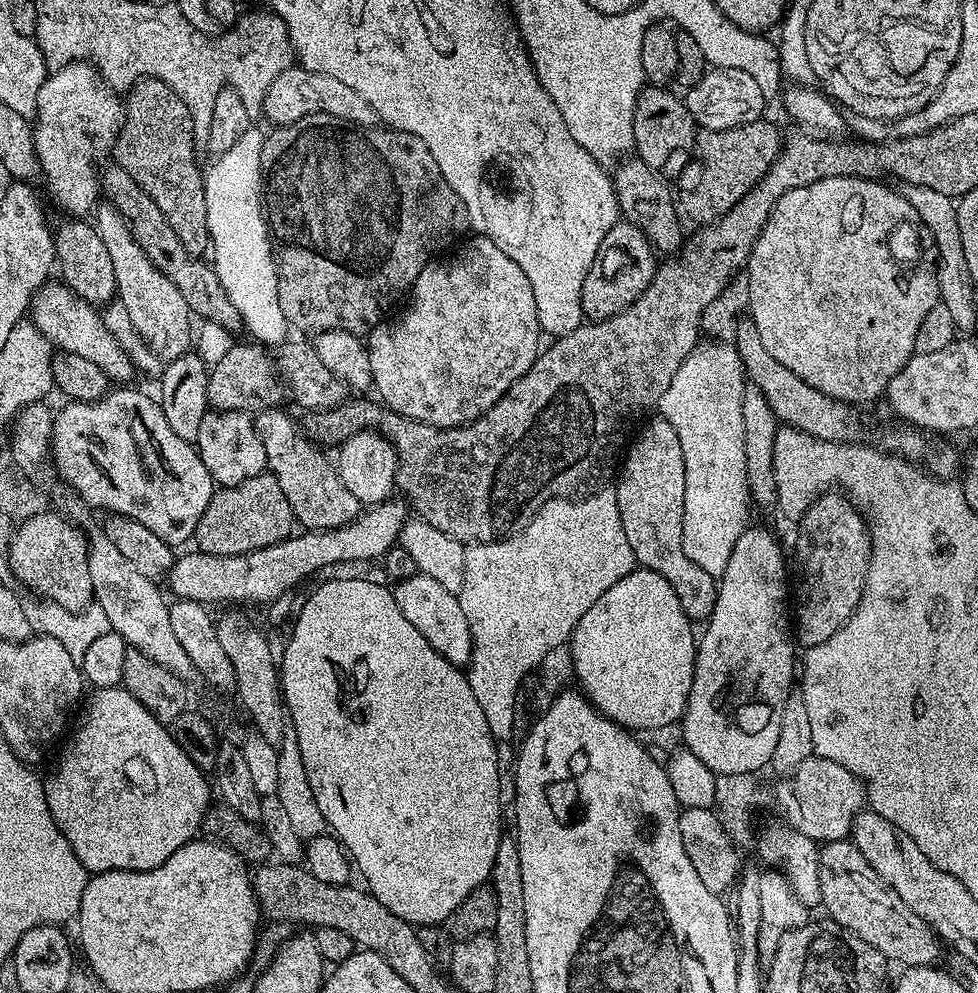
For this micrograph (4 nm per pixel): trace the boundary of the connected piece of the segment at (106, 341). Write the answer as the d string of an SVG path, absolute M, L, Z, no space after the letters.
M45 283L33 296L30 303L30 320L41 334L52 341L61 352L78 354L102 370L110 382L124 386L129 383L132 375L137 375L138 369L132 360L122 350L120 341L104 325L103 315L93 305L86 303L81 296L74 295L63 283Z

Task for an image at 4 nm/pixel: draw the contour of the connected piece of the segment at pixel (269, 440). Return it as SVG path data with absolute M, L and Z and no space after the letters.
M280 406L266 408L257 411L254 416L256 432L268 455L267 471L278 478L278 486L282 486L282 494L286 494L286 502L290 502L292 515L301 529L341 528L360 515L361 502L350 494L350 490L346 490L330 460L320 453L323 451L319 447L296 430L295 422L284 410Z

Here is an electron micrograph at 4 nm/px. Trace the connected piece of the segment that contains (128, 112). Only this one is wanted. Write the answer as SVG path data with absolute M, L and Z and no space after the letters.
M146 79L137 80L127 89L123 105L124 121L114 141L115 163L119 164L122 170L126 170L126 174L130 174L130 178L134 178L134 182L138 182L138 186L142 186L142 190L146 190L146 194L154 198L154 202L164 206L170 200L170 204L164 206L168 208L168 212L174 212L172 204L178 206L178 212L190 212L188 228L200 228L202 232L202 222L206 222L204 172L202 164L200 168L199 162L196 161L198 137L192 133L192 119L190 110L186 110L186 102L182 102L182 98L178 98L178 94L174 94L174 90L166 86L166 82Z

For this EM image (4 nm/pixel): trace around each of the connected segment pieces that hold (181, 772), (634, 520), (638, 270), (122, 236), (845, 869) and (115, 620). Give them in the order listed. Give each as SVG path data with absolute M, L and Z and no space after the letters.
M122 686L98 688L91 694L88 713L68 753L44 785L50 814L88 873L153 872L201 831L204 816L214 800L213 785L209 777L204 777L205 769L199 768L190 754L182 750L169 725L154 718L134 694Z
M649 419L648 428L641 427L635 433L619 469L614 484L618 514L622 518L626 542L630 542L630 550L634 550L636 555L637 565L662 574L662 578L674 586L674 594L678 594L678 602L682 602L682 610L689 620L704 622L714 610L718 580L706 574L698 562L690 562L690 558L686 558L686 550L682 546L686 494L682 442L678 442L678 434L674 434L668 420L655 419Z
M619 220L606 232L606 238L595 254L594 262L583 280L580 295L581 313L592 322L607 320L632 304L645 292L658 267L652 244L637 227Z
M104 202L95 209L95 216L96 233L98 238L102 238L114 265L118 303L124 307L126 314L130 314L134 330L156 355L157 361L167 362L186 354L194 344L194 317L186 306L186 298L182 298L178 286L174 286L174 282L170 282L170 278L159 272L146 254L142 254L142 246L134 242L132 231L118 210Z
M851 839L821 843L819 855L820 904L828 911L827 919L831 923L840 925L847 932L853 932L858 938L862 938L862 942L874 946L874 950L882 953L889 962L896 963L897 960L904 968L926 968L939 961L936 959L940 956L940 948L942 949L940 937L933 932L929 924L922 922L922 918L918 918L918 914L914 914L914 910L910 910L910 906L906 906L906 902L902 902L902 898L898 898L896 891L890 890L890 886L886 882L882 882L882 878L878 878L878 870L874 870L874 866L870 866L870 862L866 862L866 858L862 858L862 850L855 848Z
M96 530L93 536L89 535L87 542L92 599L95 604L102 606L106 618L110 618L112 631L119 634L129 648L137 648L150 659L164 664L178 678L185 682L195 681L197 675L194 666L187 657L186 650L182 650L182 645L178 643L174 629L170 627L169 601L164 600L165 593L161 585L146 578L146 574L139 570L134 570L134 566L122 558L122 554L114 547L114 542L110 542L102 530Z

